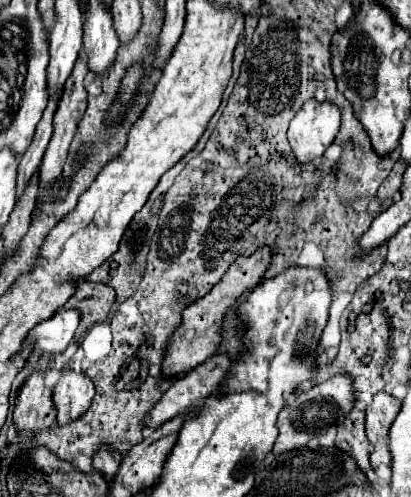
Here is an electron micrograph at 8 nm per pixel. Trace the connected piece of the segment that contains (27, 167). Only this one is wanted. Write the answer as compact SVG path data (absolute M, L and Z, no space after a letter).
M56 99L48 101L48 107L44 109L42 113L42 119L40 123L36 125L36 133L34 133L34 139L28 147L28 151L22 155L20 159L20 167L18 167L18 179L16 179L16 197L22 197L26 187L28 187L28 181L32 179L32 175L38 171L40 163L42 163L42 157L44 157L44 151L48 147L48 141L50 141L50 135L52 135L52 117L54 117L54 111L56 111Z

